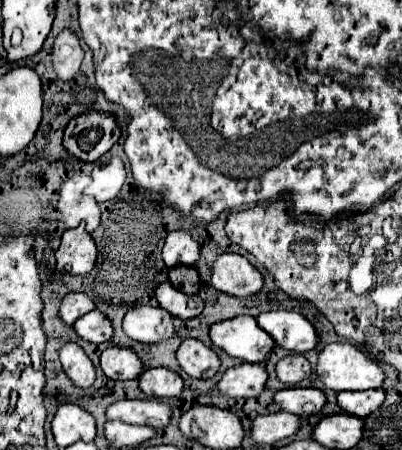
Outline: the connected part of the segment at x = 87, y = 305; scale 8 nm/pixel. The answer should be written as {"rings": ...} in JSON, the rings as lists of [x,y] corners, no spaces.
{"rings":[[[69,292],[63,296],[61,306],[59,306],[59,316],[67,326],[73,326],[73,322],[77,318],[81,318],[83,314],[91,312],[95,306],[93,302],[83,294],[83,292]]]}

